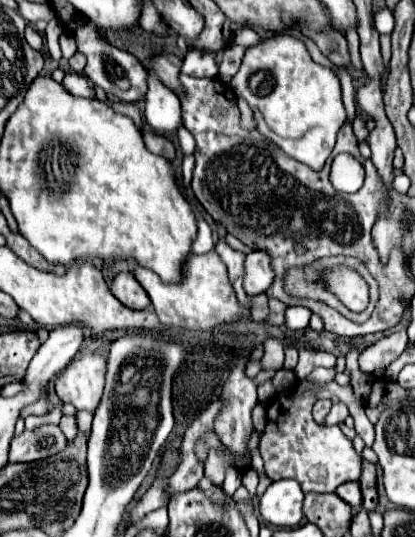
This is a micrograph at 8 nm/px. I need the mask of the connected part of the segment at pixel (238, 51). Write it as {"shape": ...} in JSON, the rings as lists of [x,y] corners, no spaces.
{"shape":[[[228,45],[226,51],[224,51],[224,57],[222,57],[222,63],[220,63],[220,75],[236,75],[238,69],[240,69],[240,63],[242,63],[242,57],[246,53],[246,47],[242,45]]]}

